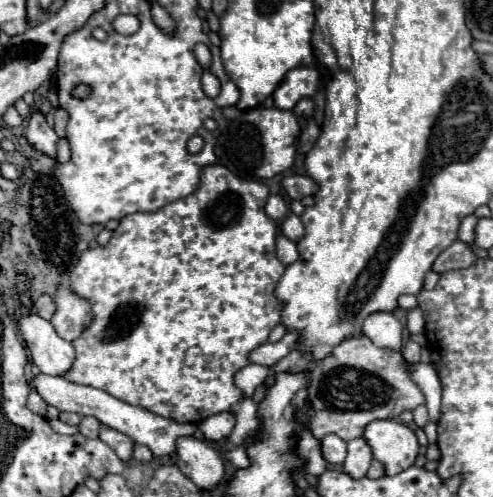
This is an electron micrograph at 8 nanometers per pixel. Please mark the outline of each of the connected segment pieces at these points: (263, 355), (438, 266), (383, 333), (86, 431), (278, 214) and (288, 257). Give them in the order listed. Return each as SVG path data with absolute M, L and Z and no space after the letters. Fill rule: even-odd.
M287 330L287 334L279 342L263 344L257 350L253 350L251 352L251 362L273 366L273 364L277 364L281 358L285 358L289 354L289 350L299 342L299 338L301 338L301 334L297 330Z
M455 240L449 248L445 248L437 260L433 262L433 270L435 272L447 272L447 270L455 270L455 268L469 268L475 262L475 254L469 246L465 246L463 242Z
M373 312L363 322L363 334L381 348L401 350L401 332L403 326L393 312Z
M87 416L87 418L83 418L81 420L81 424L79 424L79 432L83 434L83 436L87 436L87 438L97 438L99 436L99 420L97 418L93 418L93 416Z
M279 194L269 196L269 200L267 200L267 204L265 204L265 212L267 212L269 218L281 222L281 220L287 218L287 214L289 214L289 202L287 202L287 198L283 198L283 196L279 196Z
M283 234L277 236L277 258L279 258L285 266L293 264L293 262L299 258L299 252L297 252L295 242L291 242L291 240L285 238Z

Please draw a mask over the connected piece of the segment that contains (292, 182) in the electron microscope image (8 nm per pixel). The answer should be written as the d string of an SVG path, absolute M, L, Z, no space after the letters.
M289 176L283 180L283 190L291 200L303 200L305 196L315 196L317 184L309 176Z

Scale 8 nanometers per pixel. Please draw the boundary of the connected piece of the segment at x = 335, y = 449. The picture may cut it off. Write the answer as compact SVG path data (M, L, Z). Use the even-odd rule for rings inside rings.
M327 434L321 442L321 454L329 464L343 464L345 454L347 454L347 442L337 438L335 434Z

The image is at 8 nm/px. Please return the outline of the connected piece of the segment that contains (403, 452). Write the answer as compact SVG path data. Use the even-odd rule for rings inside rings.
M397 420L371 422L365 428L363 438L369 442L373 458L385 466L385 476L407 470L419 454L415 432Z

